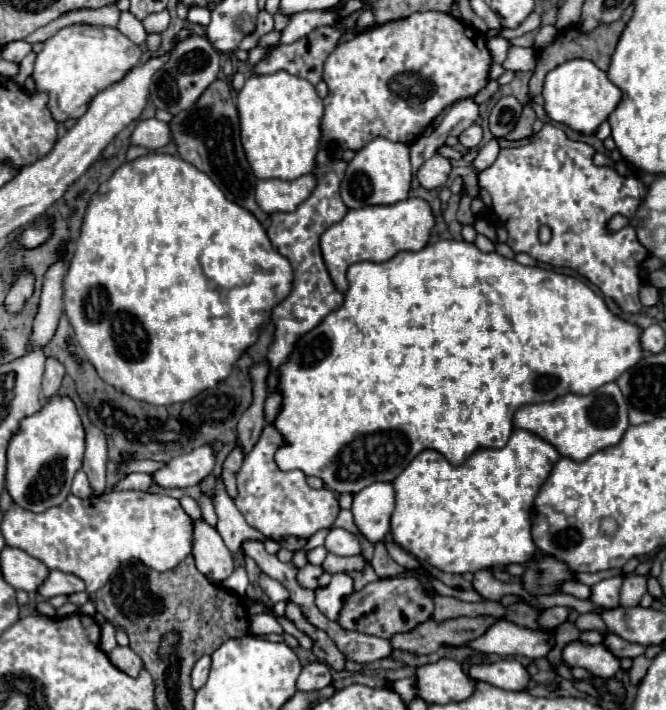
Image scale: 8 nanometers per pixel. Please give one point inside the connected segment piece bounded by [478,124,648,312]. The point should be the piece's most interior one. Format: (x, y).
(552, 181)

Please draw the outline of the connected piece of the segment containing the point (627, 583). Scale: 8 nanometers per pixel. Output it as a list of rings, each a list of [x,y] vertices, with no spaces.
[[[626,576],[620,590],[620,606],[638,606],[640,598],[646,594],[648,576]]]

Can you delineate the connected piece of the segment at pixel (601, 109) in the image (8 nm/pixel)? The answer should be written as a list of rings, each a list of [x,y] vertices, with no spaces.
[[[578,58],[568,60],[546,74],[542,96],[544,96],[544,110],[554,122],[566,124],[582,134],[596,134],[598,126],[616,110],[622,92],[594,62]]]

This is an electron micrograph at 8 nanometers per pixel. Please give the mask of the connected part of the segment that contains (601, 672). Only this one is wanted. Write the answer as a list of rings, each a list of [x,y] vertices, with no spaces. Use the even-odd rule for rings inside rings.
[[[570,642],[564,648],[562,658],[572,668],[580,666],[598,678],[610,678],[620,670],[618,658],[604,644],[584,646],[582,642]]]

